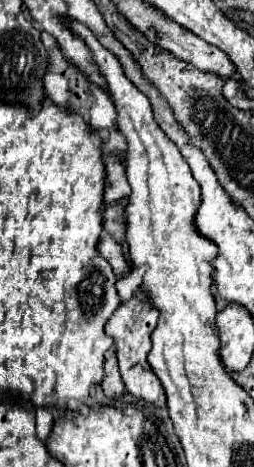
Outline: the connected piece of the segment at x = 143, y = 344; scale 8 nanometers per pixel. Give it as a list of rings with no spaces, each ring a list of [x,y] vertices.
[[[138,290],[128,302],[120,304],[120,308],[114,312],[114,316],[110,318],[110,322],[106,322],[106,334],[114,340],[114,348],[116,348],[116,356],[118,356],[118,366],[120,366],[120,374],[126,386],[126,392],[154,404],[156,408],[166,408],[166,396],[162,390],[162,384],[158,382],[158,378],[154,376],[154,372],[150,370],[146,356],[152,348],[150,342],[150,332],[154,330],[158,320],[158,312],[152,310],[150,306],[146,306],[146,294],[142,294],[142,290]]]

